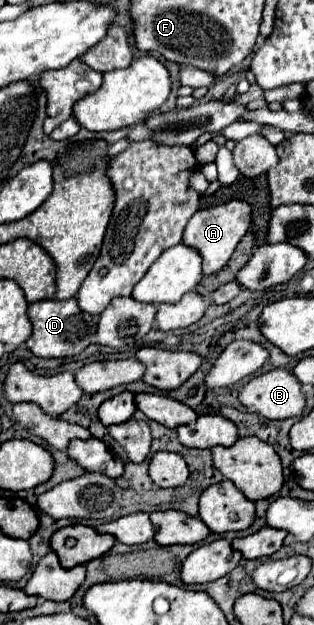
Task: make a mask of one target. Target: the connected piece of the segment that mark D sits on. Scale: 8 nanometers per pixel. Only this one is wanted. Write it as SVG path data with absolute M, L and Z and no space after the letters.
M75 298L69 300L39 300L29 304L29 318L33 322L33 334L27 340L29 350L39 358L65 358L83 352L89 344L95 342L97 322L91 314L83 312Z

